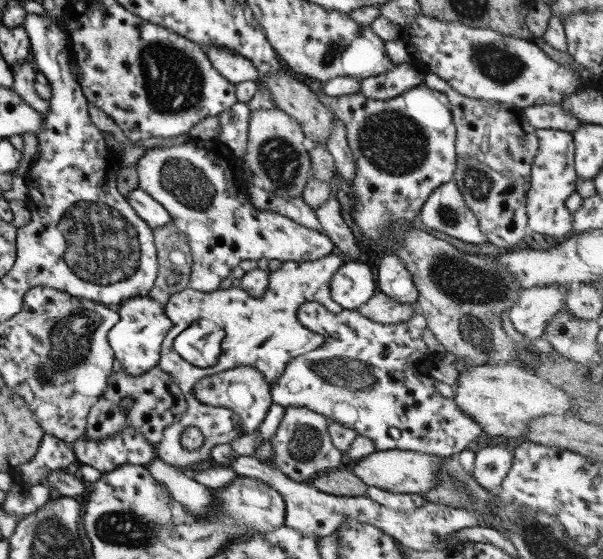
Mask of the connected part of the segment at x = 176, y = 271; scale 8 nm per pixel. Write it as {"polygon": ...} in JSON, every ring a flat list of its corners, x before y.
{"polygon":[[170,222,151,232,157,256,157,275,147,297,164,306,172,294,188,287,191,252,184,235]]}

